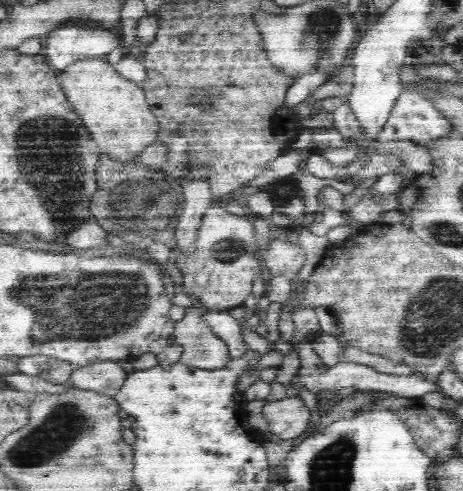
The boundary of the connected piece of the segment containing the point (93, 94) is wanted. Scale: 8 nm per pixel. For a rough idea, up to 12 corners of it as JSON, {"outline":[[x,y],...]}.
{"outline":[[105,56],[57,74],[98,151],[134,160],[158,121]]}

